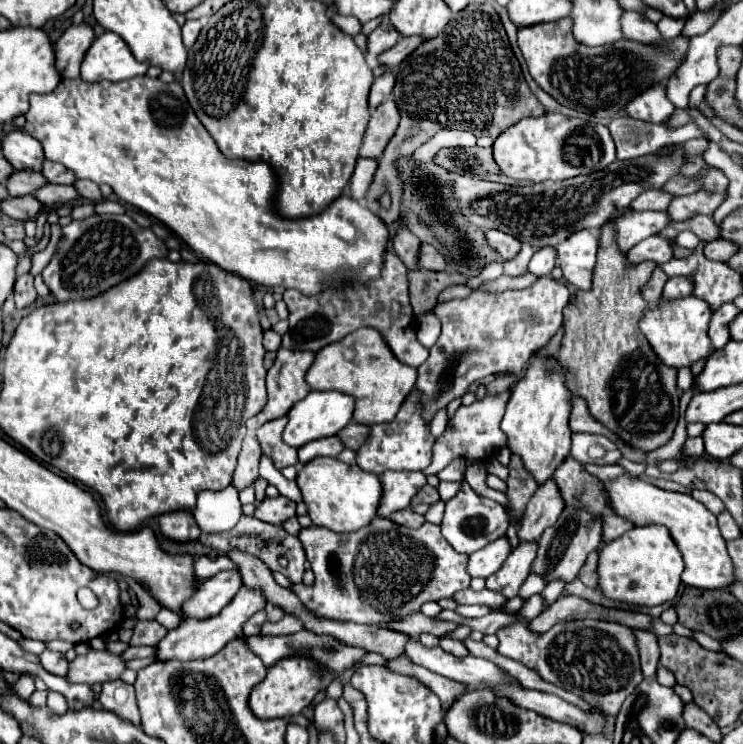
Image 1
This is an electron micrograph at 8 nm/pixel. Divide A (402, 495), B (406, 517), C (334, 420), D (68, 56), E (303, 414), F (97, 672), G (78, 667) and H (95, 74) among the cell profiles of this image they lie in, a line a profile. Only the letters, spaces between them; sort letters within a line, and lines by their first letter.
A
B
C E
D
F G
H

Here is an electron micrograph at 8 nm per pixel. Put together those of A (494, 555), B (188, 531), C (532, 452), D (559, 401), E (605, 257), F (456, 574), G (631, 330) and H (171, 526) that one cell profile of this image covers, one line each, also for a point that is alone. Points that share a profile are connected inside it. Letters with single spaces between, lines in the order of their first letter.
A
B H
C D
E G
F

